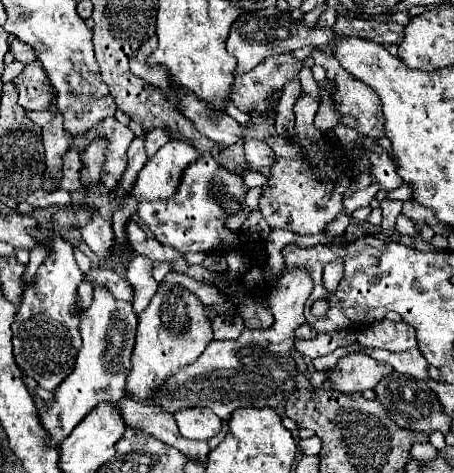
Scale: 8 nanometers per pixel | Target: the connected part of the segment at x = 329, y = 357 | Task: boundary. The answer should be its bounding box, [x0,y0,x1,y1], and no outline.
[312,342,364,371]

